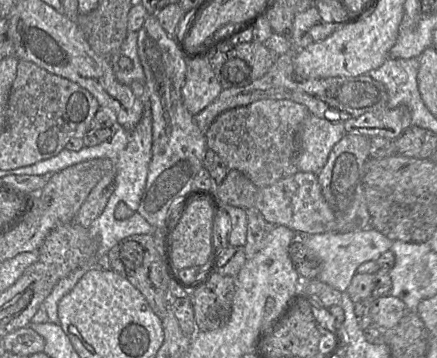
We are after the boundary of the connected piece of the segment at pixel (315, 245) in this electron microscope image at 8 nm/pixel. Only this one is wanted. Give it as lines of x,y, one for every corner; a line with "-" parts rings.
374,228
348,233
297,234
295,241
303,243
320,261
317,279
342,292
347,288
356,274
359,265
374,260
390,250
393,241

